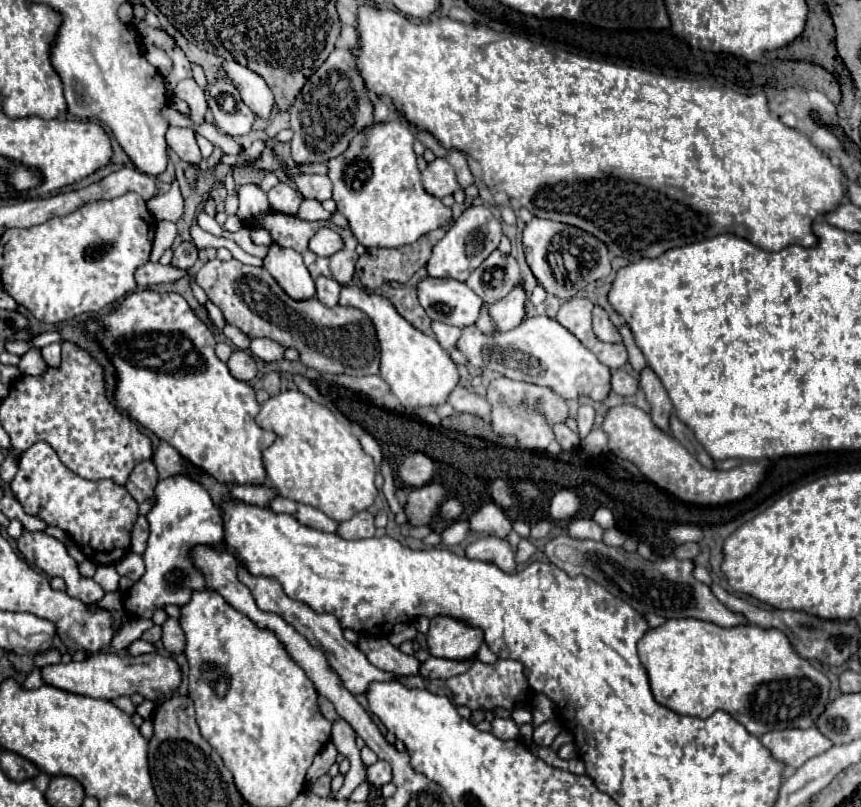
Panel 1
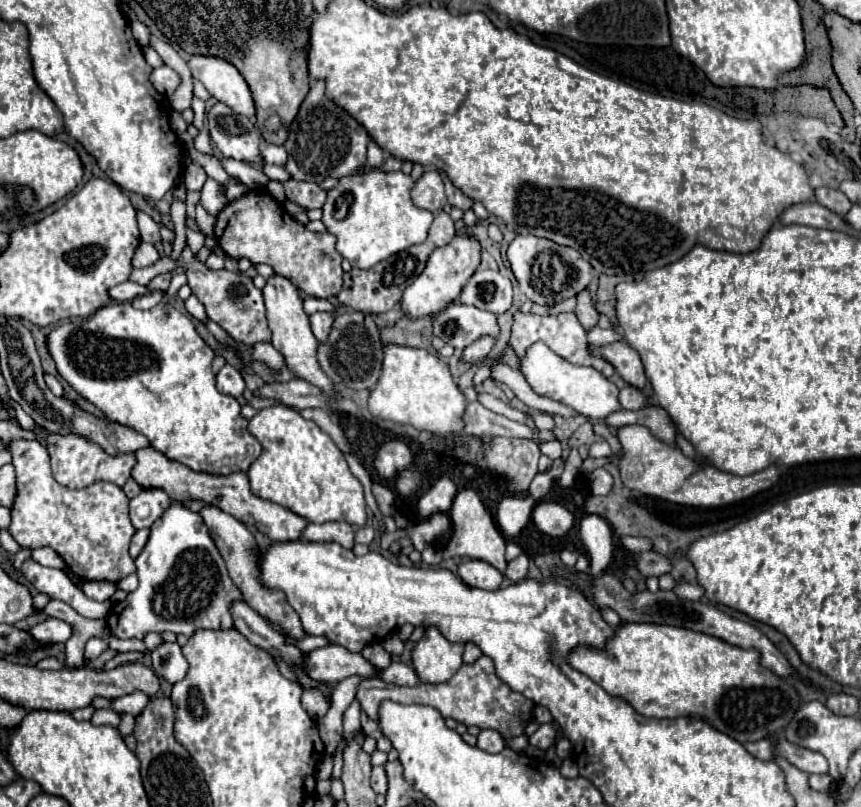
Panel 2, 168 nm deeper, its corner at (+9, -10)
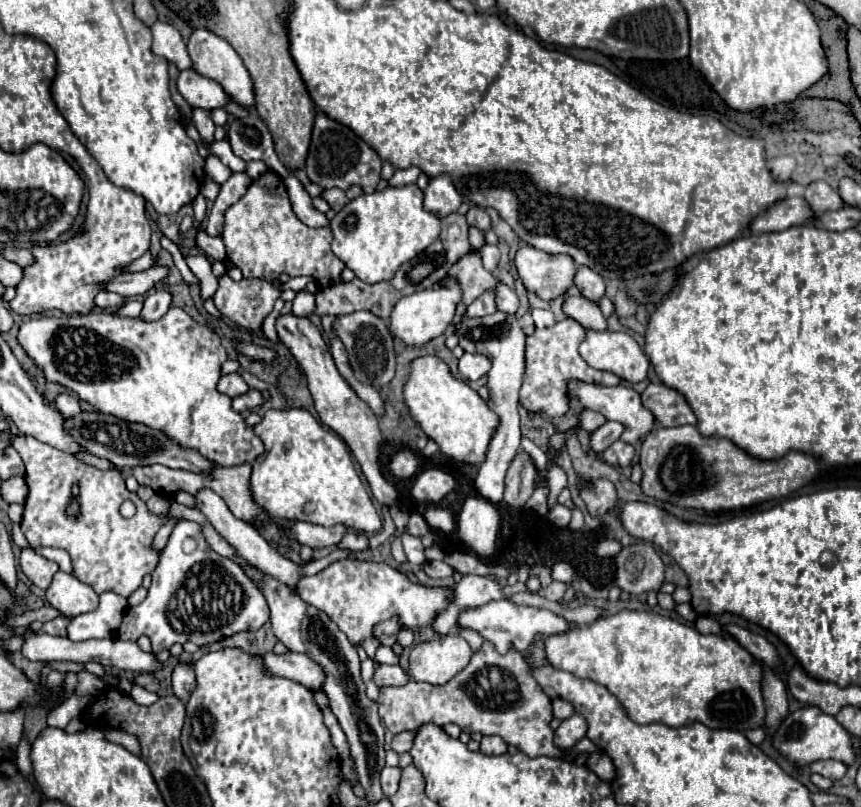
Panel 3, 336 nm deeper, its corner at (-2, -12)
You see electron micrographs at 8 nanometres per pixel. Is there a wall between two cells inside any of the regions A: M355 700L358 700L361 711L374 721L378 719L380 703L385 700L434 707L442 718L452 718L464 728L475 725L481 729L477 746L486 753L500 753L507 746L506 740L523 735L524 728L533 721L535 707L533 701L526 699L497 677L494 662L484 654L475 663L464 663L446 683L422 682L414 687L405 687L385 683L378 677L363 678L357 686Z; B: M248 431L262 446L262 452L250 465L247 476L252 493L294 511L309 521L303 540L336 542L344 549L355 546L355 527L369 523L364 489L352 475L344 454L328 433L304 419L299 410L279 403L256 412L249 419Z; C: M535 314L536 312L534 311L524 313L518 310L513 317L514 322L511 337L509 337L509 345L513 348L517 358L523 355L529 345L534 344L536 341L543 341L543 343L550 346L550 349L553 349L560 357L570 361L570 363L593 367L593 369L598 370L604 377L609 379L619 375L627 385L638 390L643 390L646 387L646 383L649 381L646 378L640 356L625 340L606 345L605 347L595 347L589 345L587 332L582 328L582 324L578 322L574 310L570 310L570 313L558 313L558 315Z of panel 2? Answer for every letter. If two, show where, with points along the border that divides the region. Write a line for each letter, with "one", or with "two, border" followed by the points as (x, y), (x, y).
A: two, border (481, 730), (484, 728), (494, 728), (505, 740)
B: two, border (309, 523), (345, 520), (354, 527)
C: two, border (590, 345), (590, 351), (605, 358), (614, 367), (617, 374)

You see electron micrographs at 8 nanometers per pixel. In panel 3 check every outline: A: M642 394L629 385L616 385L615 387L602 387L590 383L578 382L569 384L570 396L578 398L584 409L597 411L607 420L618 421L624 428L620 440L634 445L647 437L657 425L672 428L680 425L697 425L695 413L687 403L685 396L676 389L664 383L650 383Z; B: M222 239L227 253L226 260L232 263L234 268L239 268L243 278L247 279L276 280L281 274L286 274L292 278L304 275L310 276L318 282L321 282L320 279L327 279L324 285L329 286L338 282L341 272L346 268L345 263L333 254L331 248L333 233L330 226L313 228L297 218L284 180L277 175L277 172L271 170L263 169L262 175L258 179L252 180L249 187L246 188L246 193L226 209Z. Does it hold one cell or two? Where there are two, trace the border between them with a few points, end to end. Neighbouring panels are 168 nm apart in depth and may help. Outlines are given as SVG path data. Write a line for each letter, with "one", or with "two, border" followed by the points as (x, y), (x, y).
A: two, border (641, 394), (640, 399), (642, 403), (652, 413), (657, 424)
B: one

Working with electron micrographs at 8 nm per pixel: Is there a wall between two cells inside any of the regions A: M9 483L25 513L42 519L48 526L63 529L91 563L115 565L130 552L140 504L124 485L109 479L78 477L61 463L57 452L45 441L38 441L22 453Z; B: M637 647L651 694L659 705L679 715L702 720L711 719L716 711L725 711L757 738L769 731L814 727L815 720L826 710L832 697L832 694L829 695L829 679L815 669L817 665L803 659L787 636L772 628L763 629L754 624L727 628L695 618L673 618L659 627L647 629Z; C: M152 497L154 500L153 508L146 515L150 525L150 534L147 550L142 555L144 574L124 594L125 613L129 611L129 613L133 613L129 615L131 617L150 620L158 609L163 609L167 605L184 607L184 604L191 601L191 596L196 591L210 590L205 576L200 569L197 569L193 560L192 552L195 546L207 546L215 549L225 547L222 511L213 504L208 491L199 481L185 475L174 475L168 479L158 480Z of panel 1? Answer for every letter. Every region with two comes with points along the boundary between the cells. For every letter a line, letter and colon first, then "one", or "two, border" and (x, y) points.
A: one
B: one
C: one

